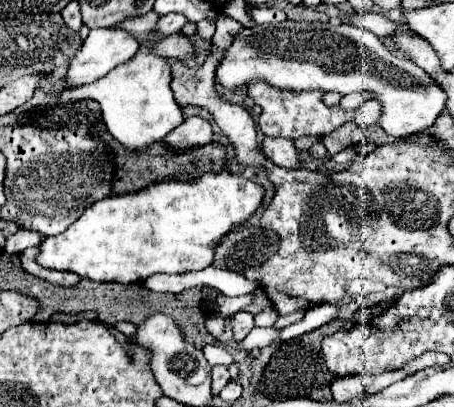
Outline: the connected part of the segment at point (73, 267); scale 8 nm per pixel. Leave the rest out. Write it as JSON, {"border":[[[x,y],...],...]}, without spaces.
{"border":[[[231,170],[223,172],[205,172],[193,182],[153,182],[151,186],[125,196],[109,196],[95,206],[89,206],[83,216],[73,222],[63,234],[45,238],[39,246],[37,262],[55,270],[69,270],[79,274],[81,278],[89,278],[93,282],[143,282],[145,278],[165,272],[165,274],[185,274],[203,270],[213,264],[215,248],[235,226],[245,224],[255,210],[261,206],[265,196],[265,188],[255,184],[241,174]]]}

